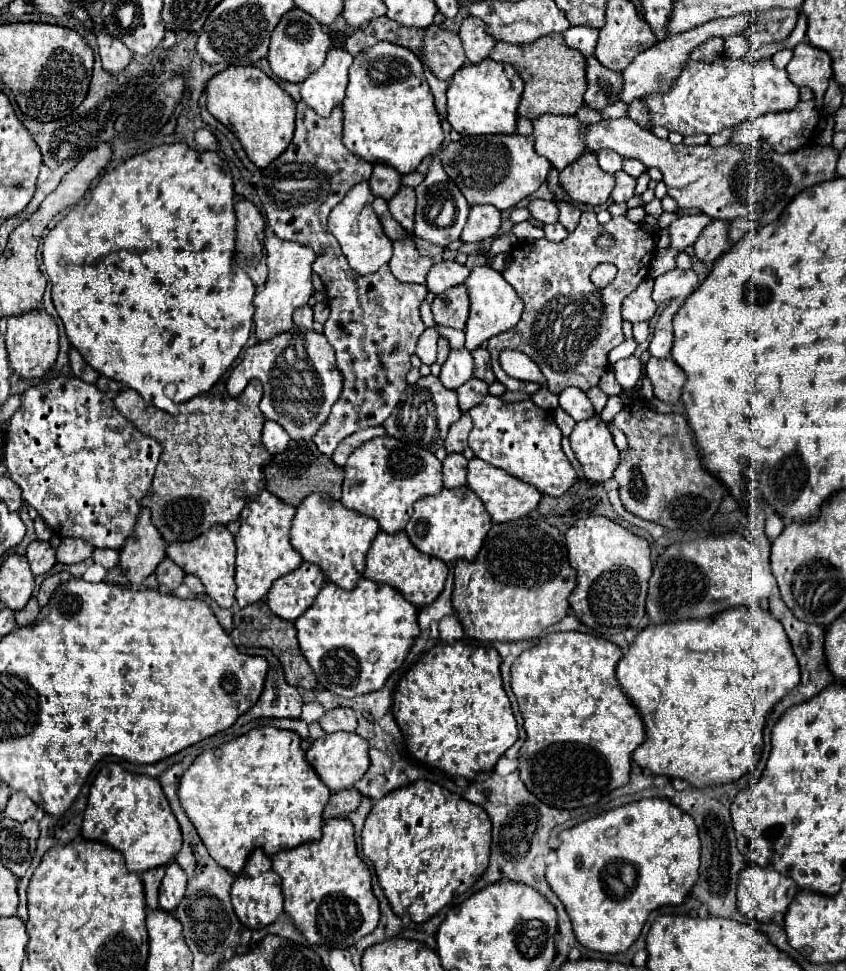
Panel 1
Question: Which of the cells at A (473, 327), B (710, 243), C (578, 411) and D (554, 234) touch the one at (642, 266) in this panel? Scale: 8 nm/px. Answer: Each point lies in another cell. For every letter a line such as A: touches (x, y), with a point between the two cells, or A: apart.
A: touches (518, 297)
B: apart
C: touches (574, 387)
D: touches (555, 241)

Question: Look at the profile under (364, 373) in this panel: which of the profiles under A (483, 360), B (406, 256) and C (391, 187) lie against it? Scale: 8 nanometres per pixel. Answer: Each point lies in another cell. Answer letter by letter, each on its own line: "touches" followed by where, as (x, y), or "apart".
A: apart
B: touches (402, 281)
C: touches (371, 172)

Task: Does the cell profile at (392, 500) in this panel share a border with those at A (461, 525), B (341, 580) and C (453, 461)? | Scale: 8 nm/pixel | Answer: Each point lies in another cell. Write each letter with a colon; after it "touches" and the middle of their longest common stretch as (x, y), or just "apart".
A: touches (419, 499)
B: touches (360, 513)
C: touches (442, 474)

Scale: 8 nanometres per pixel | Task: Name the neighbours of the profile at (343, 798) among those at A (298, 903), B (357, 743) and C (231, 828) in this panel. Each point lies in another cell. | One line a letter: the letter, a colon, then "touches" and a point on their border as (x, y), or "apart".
A: touches (335, 817)
B: touches (342, 789)
C: touches (324, 807)

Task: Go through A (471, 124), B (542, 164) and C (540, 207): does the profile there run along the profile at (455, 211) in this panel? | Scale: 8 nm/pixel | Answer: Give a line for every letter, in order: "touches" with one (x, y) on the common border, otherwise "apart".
A: apart
B: touches (453, 181)
C: apart

